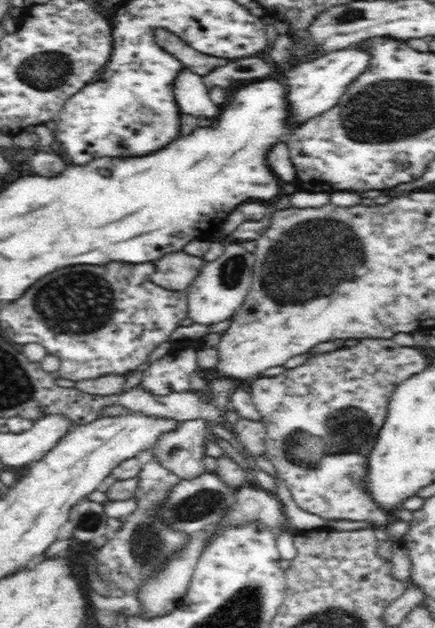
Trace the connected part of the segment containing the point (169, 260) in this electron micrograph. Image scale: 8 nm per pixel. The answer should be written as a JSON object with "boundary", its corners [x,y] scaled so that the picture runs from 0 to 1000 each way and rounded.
{"boundary":[[[418,401],[395,403],[393,408],[377,409],[377,416],[356,419],[359,435],[347,441],[356,454],[395,463],[430,465],[460,438],[471,416]]]}

